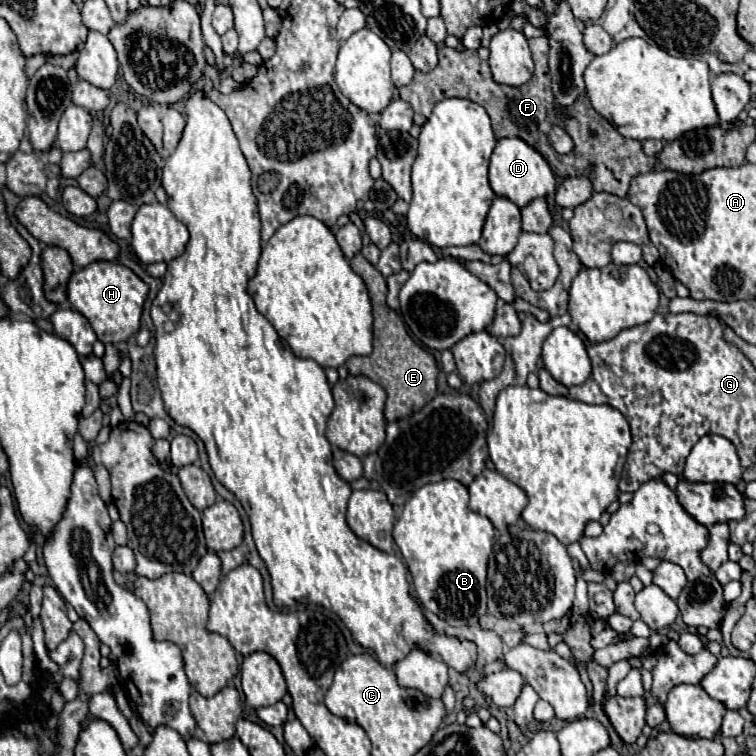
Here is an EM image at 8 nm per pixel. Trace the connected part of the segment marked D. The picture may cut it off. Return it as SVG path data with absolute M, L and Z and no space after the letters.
M517 137L497 141L497 147L495 147L495 151L491 155L491 163L489 163L489 183L491 183L491 189L495 191L495 195L507 197L519 209L529 205L533 199L555 193L555 187L557 187L555 175L553 175L551 167L547 165L547 161L533 147L529 147L525 141L521 141Z

